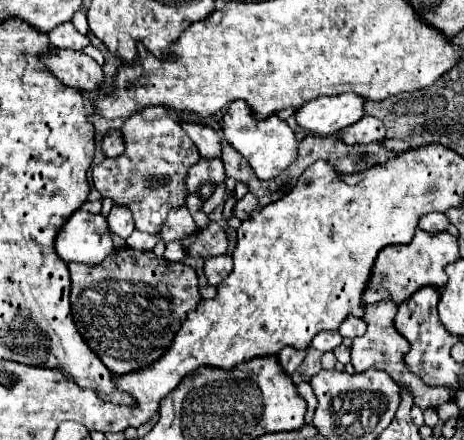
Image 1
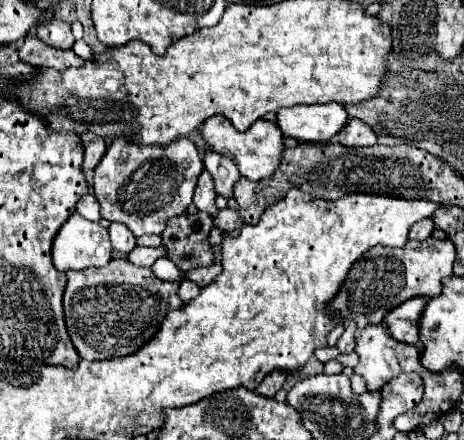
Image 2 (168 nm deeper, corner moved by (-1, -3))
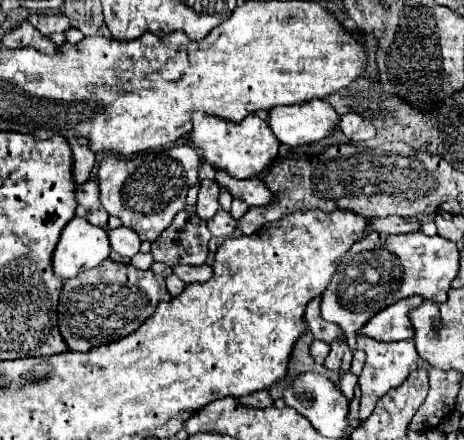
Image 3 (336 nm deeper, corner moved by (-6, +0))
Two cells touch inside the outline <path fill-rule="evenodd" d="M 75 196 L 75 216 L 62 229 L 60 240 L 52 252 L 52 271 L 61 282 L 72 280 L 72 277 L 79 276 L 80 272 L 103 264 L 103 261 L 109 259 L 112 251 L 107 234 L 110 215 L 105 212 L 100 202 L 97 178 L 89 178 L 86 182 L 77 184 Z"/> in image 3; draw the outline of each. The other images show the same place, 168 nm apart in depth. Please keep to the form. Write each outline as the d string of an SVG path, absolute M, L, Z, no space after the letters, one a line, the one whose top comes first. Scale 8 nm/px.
M89 178L86 182L77 184L75 196L77 201L75 216L83 217L95 227L108 230L110 215L105 212L104 206L100 202L97 178Z
M74 216L62 229L60 240L52 252L52 271L61 282L72 280L80 272L103 264L103 261L109 259L111 251L107 230L95 227L83 217Z

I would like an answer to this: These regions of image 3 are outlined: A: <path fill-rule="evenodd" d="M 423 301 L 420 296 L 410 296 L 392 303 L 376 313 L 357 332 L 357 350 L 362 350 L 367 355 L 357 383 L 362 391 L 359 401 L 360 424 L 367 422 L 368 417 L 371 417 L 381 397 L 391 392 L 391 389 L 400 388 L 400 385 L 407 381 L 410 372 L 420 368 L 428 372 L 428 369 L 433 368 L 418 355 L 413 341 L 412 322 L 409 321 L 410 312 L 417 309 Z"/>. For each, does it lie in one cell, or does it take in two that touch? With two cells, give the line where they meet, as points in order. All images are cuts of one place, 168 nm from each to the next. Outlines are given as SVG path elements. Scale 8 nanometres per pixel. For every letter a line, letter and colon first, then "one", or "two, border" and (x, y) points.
A: two, border (357, 336), (370, 336), (384, 341), (412, 339)

